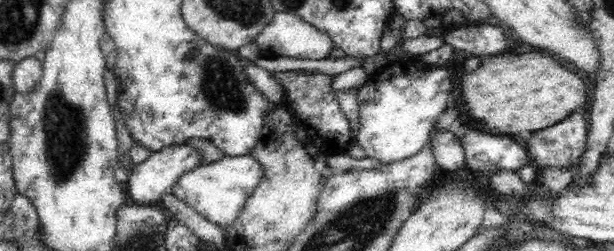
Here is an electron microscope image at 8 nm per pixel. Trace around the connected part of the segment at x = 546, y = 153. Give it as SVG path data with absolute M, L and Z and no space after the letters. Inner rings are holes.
M573 112L558 124L522 138L531 162L539 170L543 167L571 167L585 153L590 126L582 112Z

